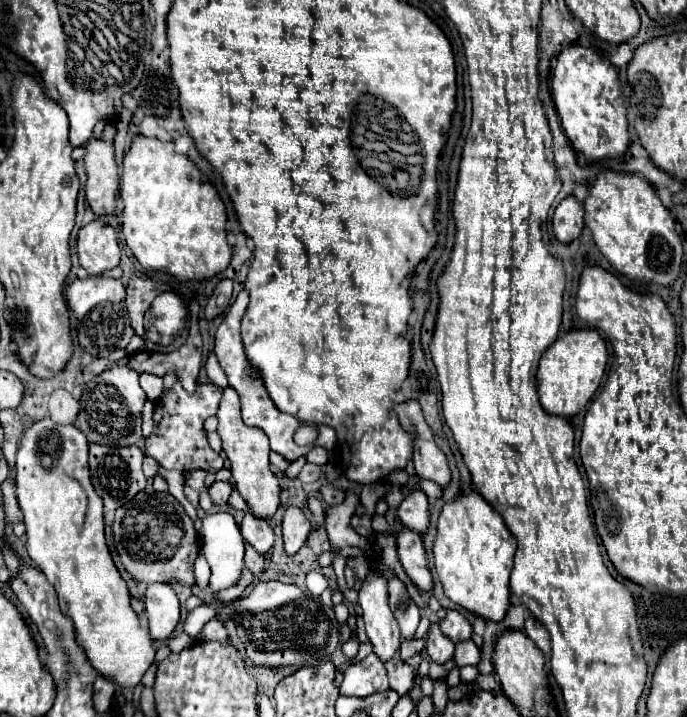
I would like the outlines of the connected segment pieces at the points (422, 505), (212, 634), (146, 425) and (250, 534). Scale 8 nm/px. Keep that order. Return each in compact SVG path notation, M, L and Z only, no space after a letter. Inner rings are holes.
M413 490L401 504L399 504L399 518L405 528L425 534L429 528L429 502L423 490Z
M209 620L207 624L205 624L205 628L201 630L201 634L199 634L199 640L227 640L229 636L227 636L227 630L225 630L225 626L219 622L219 620Z
M147 400L144 409L142 412L142 433L143 437L147 438L152 430L153 430L153 410L154 410L155 404L153 402Z
M247 512L239 528L241 528L243 538L245 538L259 554L267 554L267 552L271 550L275 536L273 536L271 526L269 526L265 520L259 520L259 518L255 518L251 512Z

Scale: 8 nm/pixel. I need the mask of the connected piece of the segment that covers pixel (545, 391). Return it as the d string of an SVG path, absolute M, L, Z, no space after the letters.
M581 328L557 336L555 344L551 344L543 354L537 370L537 392L541 406L555 416L563 418L575 416L597 392L601 378L605 374L607 358L609 358L607 344L597 330Z

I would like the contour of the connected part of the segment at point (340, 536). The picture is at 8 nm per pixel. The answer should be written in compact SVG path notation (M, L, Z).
M347 491L347 498L343 504L339 506L329 506L325 510L325 518L327 518L327 534L329 534L329 540L331 544L335 544L337 548L345 548L345 546L359 546L359 544L365 544L367 540L357 534L349 520L351 516L355 514L357 506L361 504L359 496L353 494L353 492Z

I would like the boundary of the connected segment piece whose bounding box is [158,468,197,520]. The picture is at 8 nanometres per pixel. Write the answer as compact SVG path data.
M158 468L158 475L166 479L169 485L168 492L183 506L185 512L191 516L191 520L197 520L197 512L195 512L195 508L193 508L191 503L187 500L183 491L183 485L185 483L183 472Z

